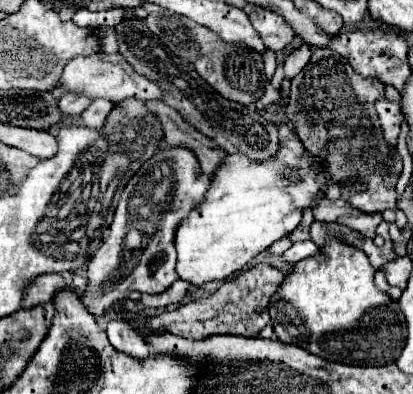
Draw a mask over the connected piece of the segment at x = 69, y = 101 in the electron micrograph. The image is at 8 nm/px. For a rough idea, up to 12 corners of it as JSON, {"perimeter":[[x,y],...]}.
{"perimeter":[[62,94],[58,108],[66,116],[78,116],[90,104],[88,98]]}

